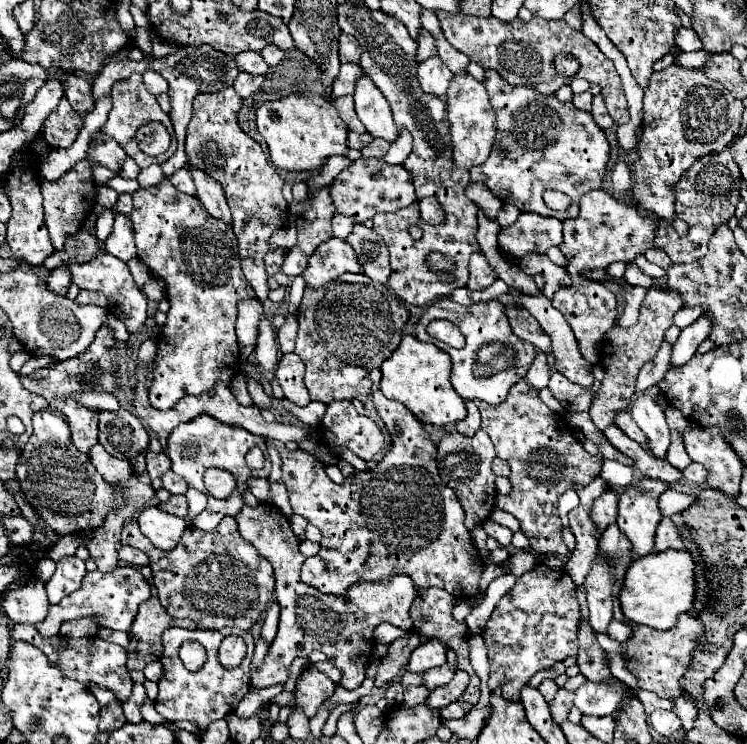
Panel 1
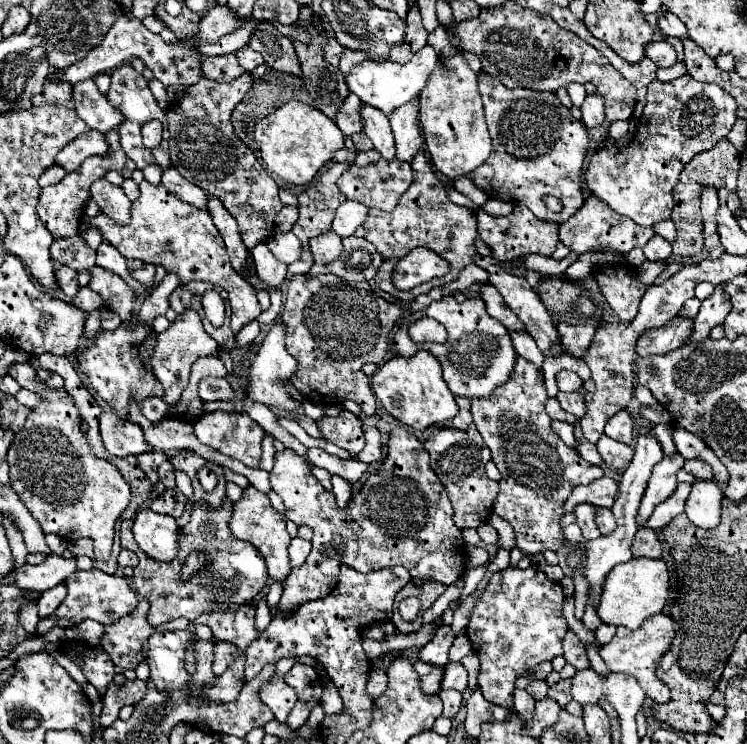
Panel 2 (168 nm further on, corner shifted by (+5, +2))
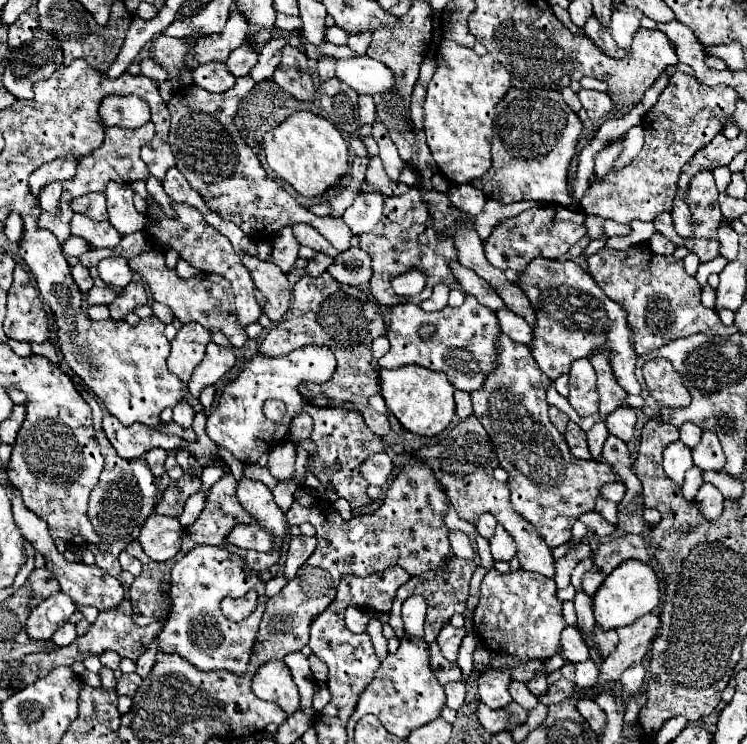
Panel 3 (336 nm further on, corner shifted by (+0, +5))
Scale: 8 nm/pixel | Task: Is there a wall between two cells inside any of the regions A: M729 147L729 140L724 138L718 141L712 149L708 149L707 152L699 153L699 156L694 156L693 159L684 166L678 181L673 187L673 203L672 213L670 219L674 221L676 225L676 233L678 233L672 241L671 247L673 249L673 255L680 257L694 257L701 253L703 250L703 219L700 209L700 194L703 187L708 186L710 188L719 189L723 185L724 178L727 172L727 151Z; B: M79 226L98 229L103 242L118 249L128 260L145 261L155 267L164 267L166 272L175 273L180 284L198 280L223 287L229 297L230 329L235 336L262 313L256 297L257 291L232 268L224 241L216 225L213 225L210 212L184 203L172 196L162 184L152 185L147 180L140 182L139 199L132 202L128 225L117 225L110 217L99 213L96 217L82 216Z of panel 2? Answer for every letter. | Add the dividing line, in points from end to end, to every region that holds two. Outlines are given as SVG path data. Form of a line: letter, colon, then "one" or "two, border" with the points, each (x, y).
A: one
B: one

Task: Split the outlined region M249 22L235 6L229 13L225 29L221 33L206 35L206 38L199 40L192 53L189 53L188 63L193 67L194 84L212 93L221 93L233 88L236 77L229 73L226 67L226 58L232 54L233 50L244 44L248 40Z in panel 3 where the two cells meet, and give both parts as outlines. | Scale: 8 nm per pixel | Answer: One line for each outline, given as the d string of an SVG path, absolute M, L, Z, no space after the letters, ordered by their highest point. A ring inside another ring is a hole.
M232 7L225 29L221 33L206 35L189 53L189 66L194 69L206 62L226 62L233 50L248 40L248 33L249 22L239 9Z
M211 61L194 68L194 84L212 93L221 93L233 88L236 77L229 73L226 62Z

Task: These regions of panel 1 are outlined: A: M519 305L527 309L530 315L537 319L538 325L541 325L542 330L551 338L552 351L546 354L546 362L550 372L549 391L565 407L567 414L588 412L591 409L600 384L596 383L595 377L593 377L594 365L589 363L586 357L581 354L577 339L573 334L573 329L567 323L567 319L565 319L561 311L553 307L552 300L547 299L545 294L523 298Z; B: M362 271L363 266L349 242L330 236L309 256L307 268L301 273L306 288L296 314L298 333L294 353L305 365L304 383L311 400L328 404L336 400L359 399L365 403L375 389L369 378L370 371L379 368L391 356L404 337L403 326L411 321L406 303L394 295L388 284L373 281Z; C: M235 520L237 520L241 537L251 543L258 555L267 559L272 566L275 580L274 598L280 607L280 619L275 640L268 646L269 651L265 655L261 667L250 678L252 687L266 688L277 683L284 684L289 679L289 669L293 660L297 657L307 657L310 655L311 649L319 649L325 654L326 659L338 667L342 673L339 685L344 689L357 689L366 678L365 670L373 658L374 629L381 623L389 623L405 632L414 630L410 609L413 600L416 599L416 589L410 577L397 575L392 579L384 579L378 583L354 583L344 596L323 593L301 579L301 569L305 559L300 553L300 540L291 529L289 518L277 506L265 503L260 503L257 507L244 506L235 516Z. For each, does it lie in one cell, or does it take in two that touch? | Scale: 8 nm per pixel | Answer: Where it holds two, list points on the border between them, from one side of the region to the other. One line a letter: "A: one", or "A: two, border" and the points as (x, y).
A: two, border (550, 351), (554, 357), (555, 366), (572, 382), (583, 386), (595, 383)
B: two, border (361, 272), (344, 273), (316, 288), (306, 286)
C: one

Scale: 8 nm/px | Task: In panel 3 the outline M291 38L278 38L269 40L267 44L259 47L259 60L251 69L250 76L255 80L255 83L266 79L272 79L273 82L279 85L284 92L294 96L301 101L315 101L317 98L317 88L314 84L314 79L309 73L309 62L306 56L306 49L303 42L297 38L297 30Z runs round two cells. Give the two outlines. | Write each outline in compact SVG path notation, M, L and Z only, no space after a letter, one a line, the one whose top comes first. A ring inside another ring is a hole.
M297 30L294 32L291 38L269 40L270 42L259 47L259 60L249 74L255 83L273 78L277 66L281 63L281 50L285 46L291 45L293 48L299 48L301 52L307 51L303 42L297 38Z
M288 45L281 50L281 63L273 74L273 82L284 92L301 101L315 101L317 88L309 73L306 52Z

